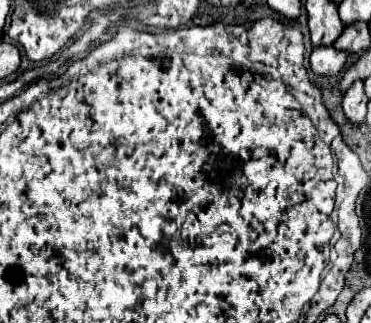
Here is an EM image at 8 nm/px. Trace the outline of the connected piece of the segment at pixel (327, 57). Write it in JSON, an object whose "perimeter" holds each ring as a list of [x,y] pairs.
{"perimeter":[[[329,45],[329,47],[313,47],[311,69],[317,75],[337,75],[343,69],[345,59],[347,59],[347,53],[335,49],[333,45]]]}

